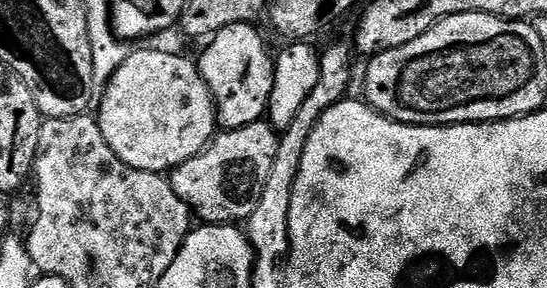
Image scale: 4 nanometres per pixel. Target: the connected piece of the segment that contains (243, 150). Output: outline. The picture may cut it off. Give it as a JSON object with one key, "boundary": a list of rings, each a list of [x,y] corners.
{"boundary":[[[259,121],[241,127],[235,131],[219,130],[211,139],[209,145],[196,157],[184,161],[173,171],[168,178],[172,189],[176,189],[176,197],[190,206],[191,212],[198,215],[206,225],[238,225],[250,218],[250,215],[260,205],[260,197],[264,194],[264,185],[272,173],[272,161],[276,161],[279,132],[270,126],[269,122]]]}

